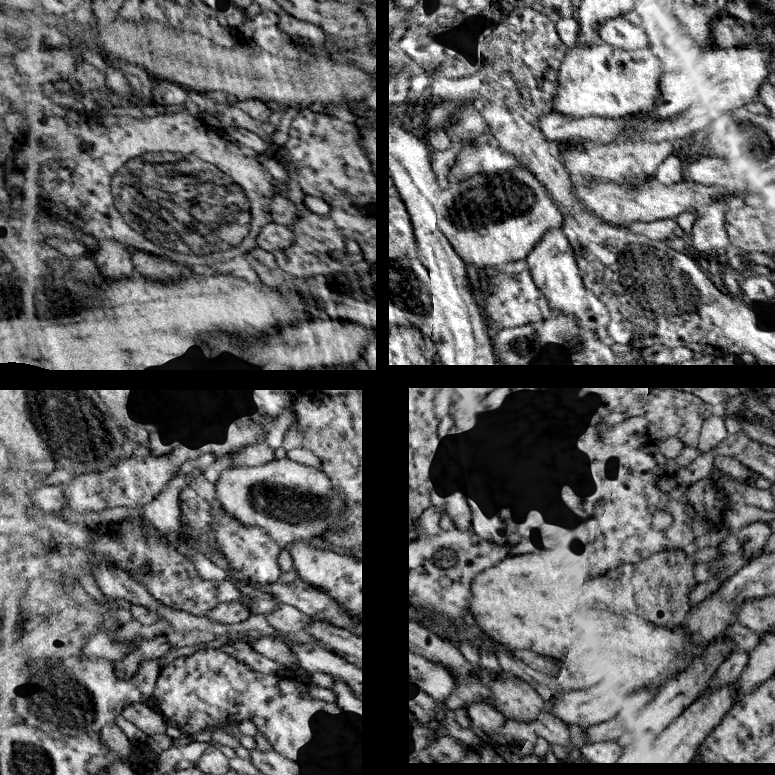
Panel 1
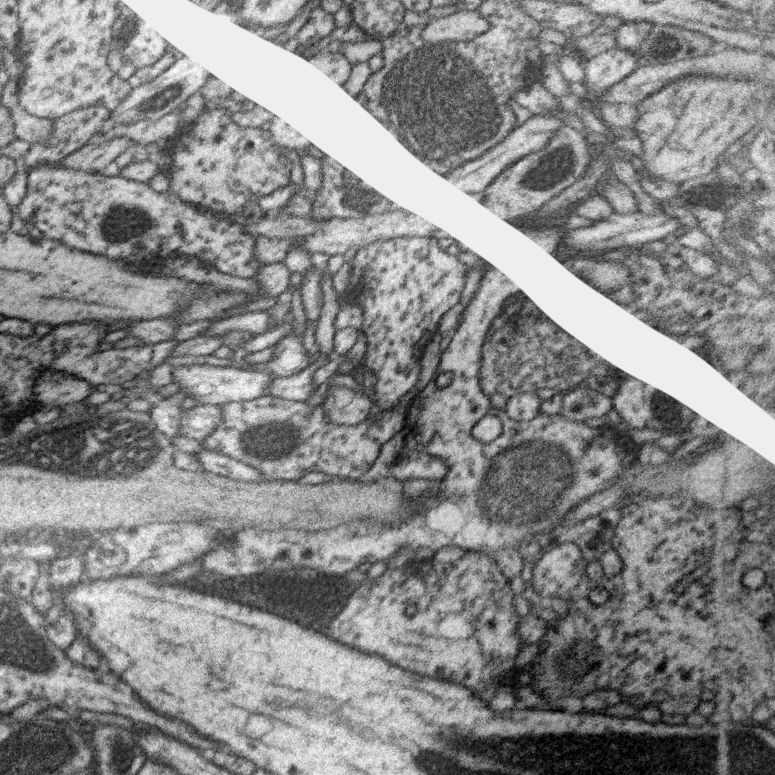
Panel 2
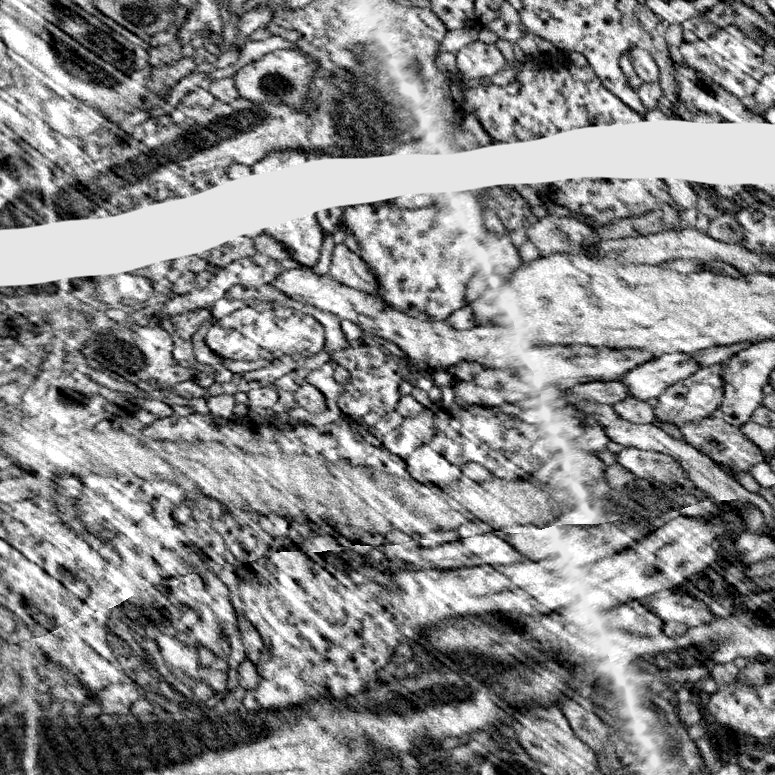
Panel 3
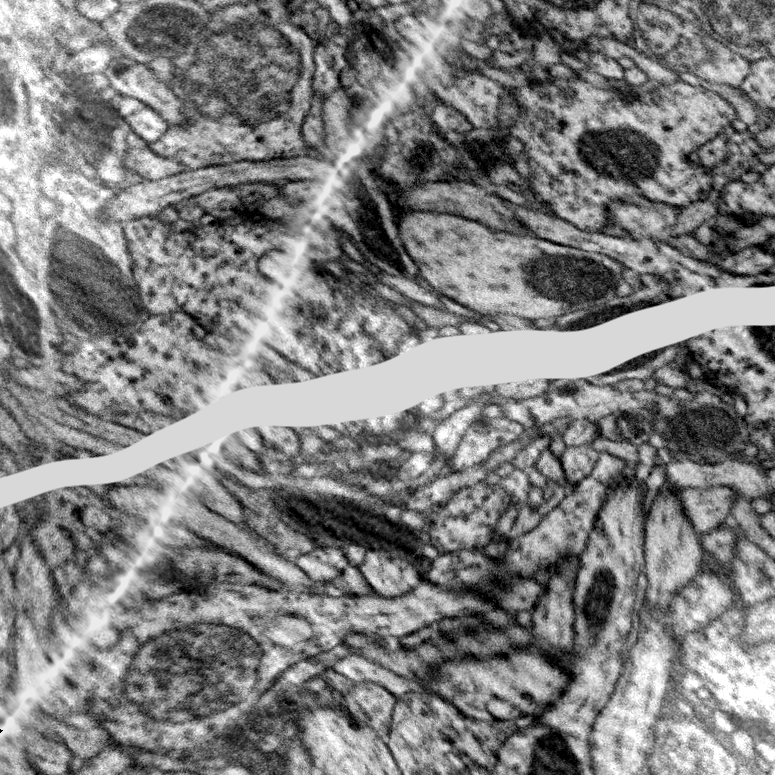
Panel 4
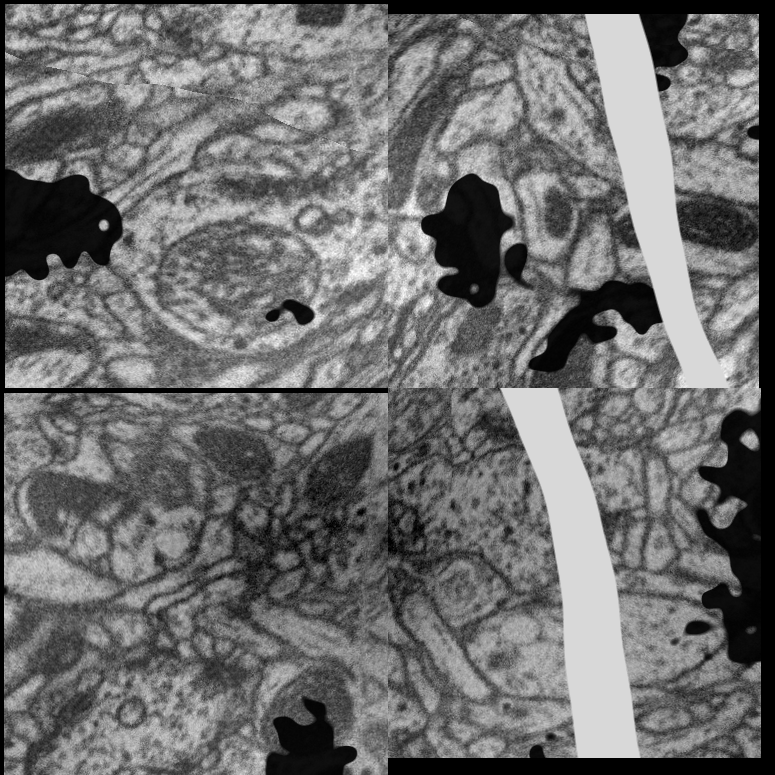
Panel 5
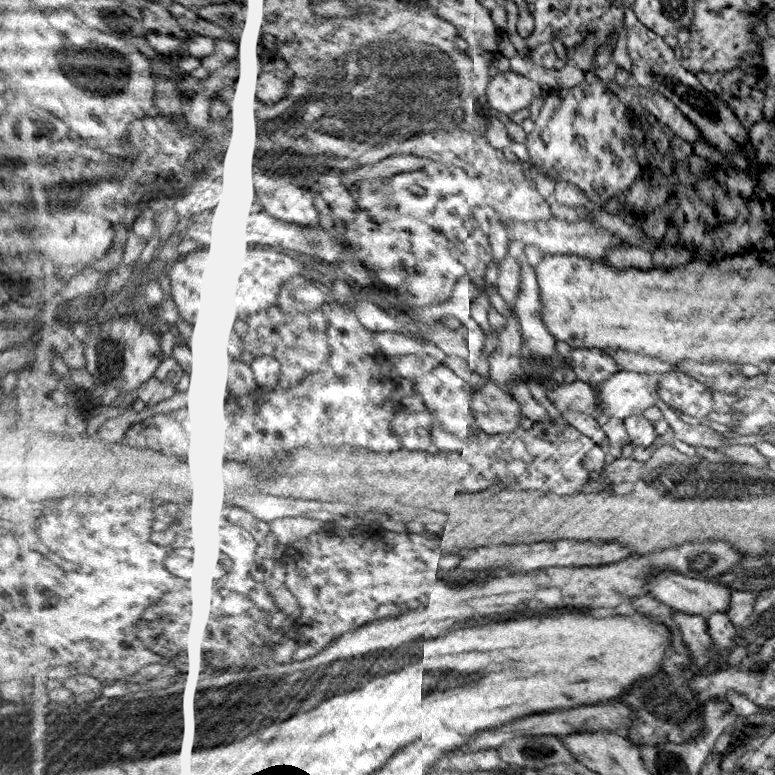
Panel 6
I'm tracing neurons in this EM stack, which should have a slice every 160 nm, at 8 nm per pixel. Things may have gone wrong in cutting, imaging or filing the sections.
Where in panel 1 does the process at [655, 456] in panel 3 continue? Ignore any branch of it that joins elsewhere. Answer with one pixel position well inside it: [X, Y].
[620, 34]

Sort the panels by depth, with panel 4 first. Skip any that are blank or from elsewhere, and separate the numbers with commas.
4, 5, 1, 3, 6, 2

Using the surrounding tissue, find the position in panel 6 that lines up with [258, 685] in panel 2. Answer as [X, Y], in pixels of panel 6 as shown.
[511, 666]

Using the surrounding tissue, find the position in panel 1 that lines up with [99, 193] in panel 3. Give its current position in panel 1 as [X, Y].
[65, 576]

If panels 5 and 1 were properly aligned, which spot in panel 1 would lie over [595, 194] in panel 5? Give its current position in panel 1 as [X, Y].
[548, 158]

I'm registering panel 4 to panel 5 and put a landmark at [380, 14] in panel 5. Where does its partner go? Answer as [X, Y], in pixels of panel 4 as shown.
[27, 386]

